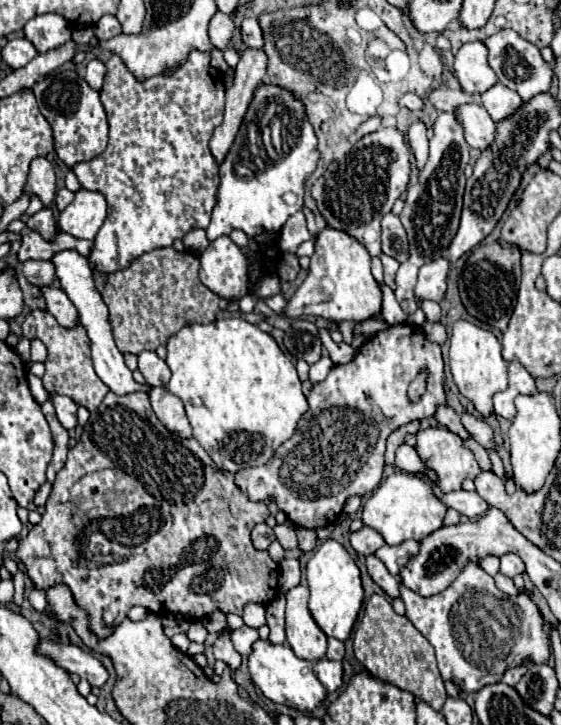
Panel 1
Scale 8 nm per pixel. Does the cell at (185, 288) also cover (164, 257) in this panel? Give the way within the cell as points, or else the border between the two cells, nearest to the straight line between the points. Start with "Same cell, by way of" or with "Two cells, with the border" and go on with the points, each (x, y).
Same cell, by way of (175, 271)

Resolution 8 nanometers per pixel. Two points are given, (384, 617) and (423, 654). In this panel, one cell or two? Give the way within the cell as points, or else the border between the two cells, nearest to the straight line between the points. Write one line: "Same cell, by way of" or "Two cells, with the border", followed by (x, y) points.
Same cell, by way of (399, 640)

